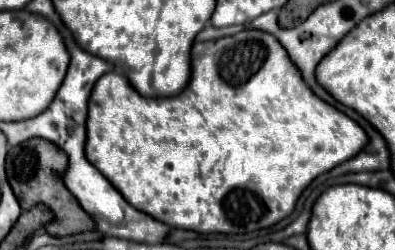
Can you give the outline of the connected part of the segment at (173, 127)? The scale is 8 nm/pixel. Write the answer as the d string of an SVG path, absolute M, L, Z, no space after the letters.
M241 30L233 36L225 36L219 40L209 40L209 42L199 42L193 46L191 52L191 82L187 88L171 98L145 98L141 96L129 80L119 74L119 72L107 72L103 74L91 94L89 100L89 118L87 118L87 156L93 166L97 166L103 176L123 194L123 198L135 206L137 210L151 214L155 220L171 226L171 228L185 228L185 230L195 230L201 234L209 232L221 232L221 234L243 234L243 232L253 232L261 228L269 228L277 224L279 220L287 218L293 210L295 204L301 196L301 192L323 172L329 172L331 168L351 160L357 156L359 150L367 146L367 134L365 130L347 114L337 110L335 106L323 102L317 98L311 88L305 84L299 68L291 62L287 56L287 50L277 42L275 36L263 32L263 30Z

